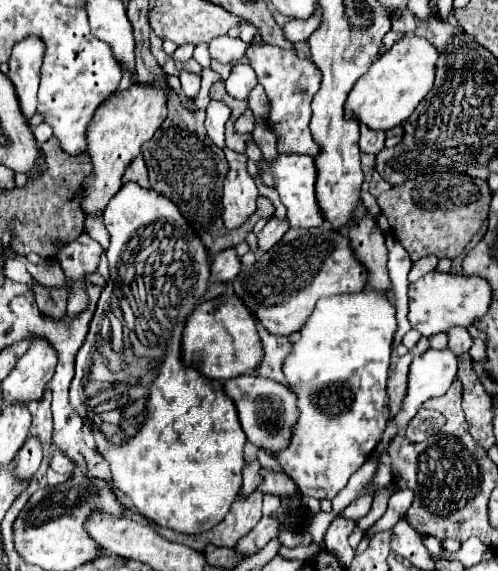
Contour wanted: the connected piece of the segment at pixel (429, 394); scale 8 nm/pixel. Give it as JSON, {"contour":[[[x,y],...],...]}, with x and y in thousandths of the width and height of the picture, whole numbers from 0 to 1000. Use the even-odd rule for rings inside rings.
{"contour":[[[859,611],[855,618],[847,618],[843,625],[835,625],[835,629],[827,632],[811,713],[807,713],[807,720],[787,734],[787,741],[775,748],[767,772],[759,776],[759,783],[755,783],[755,790],[751,790],[755,800],[763,800],[767,790],[775,790],[775,783],[779,783],[783,772],[791,769],[799,748],[819,744],[819,737],[839,723],[839,716],[847,713],[851,702],[859,702],[859,699],[867,699],[867,695],[884,695],[884,692],[892,692],[892,688],[900,685],[900,678],[908,674],[908,667],[912,667],[912,660],[916,660],[916,639],[920,639],[920,629],[916,629],[916,622],[912,622],[904,611],[884,611],[884,615],[880,615],[880,611]]]}

